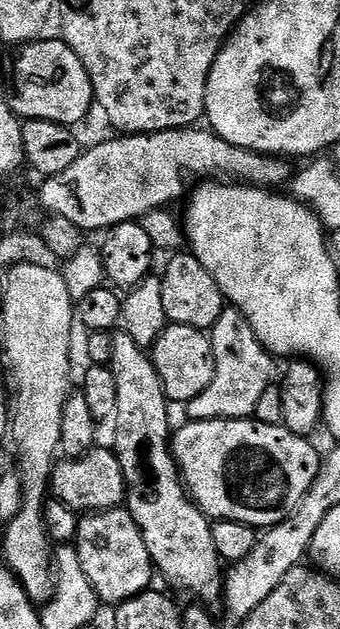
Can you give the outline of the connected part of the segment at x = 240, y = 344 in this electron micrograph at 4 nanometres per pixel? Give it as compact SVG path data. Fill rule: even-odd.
M226 308L219 316L219 320L214 324L211 331L211 345L213 348L213 358L221 358L221 374L213 371L213 382L203 391L205 398L198 396L205 406L201 410L209 410L209 414L240 414L242 418L252 419L257 410L257 405L265 398L265 393L269 390L269 381L273 378L274 355L263 348L263 344L255 336L251 324L238 312L232 308Z

